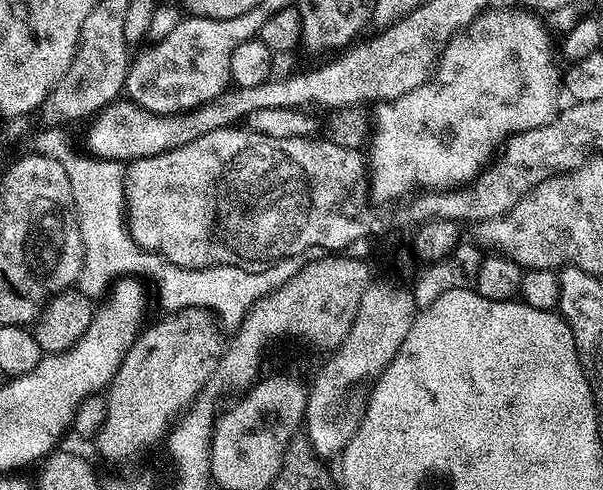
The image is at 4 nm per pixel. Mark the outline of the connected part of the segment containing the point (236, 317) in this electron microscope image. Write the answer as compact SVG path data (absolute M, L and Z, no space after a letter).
M52 126L49 130L38 129L30 138L31 144L31 153L58 160L62 168L66 168L66 180L70 180L70 192L74 192L74 204L84 244L84 267L80 273L78 289L86 297L99 299L99 294L104 289L105 293L117 280L125 276L145 274L156 281L156 298L160 301L161 311L202 308L213 315L225 331L235 332L240 327L248 310L266 290L266 286L260 282L248 282L249 271L245 267L211 266L201 270L187 270L168 262L160 254L143 250L133 240L126 221L125 163L99 156L87 158L86 155L79 154L72 147L71 136L60 126Z

